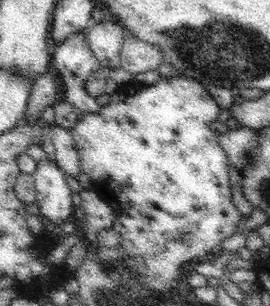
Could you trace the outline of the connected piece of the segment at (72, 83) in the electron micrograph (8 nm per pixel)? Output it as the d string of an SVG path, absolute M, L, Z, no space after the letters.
M80 29L64 41L58 41L51 61L61 77L61 100L72 103L84 114L98 113L104 105L86 92L84 81L93 73L106 69L101 67L94 52L89 48L87 32Z

